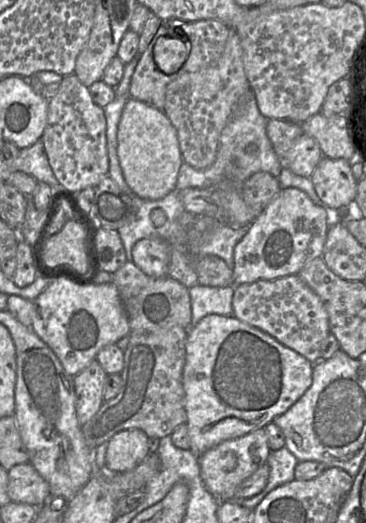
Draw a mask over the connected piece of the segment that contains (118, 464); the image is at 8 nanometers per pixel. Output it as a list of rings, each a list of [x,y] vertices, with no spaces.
[[[140,429],[117,432],[107,441],[106,472],[133,470],[149,454],[148,441],[149,437]]]

